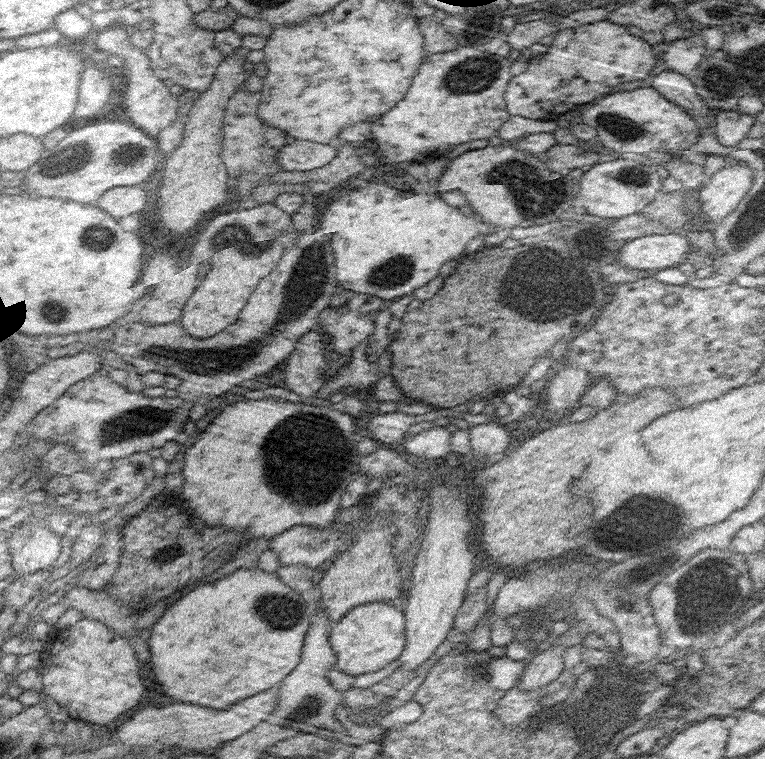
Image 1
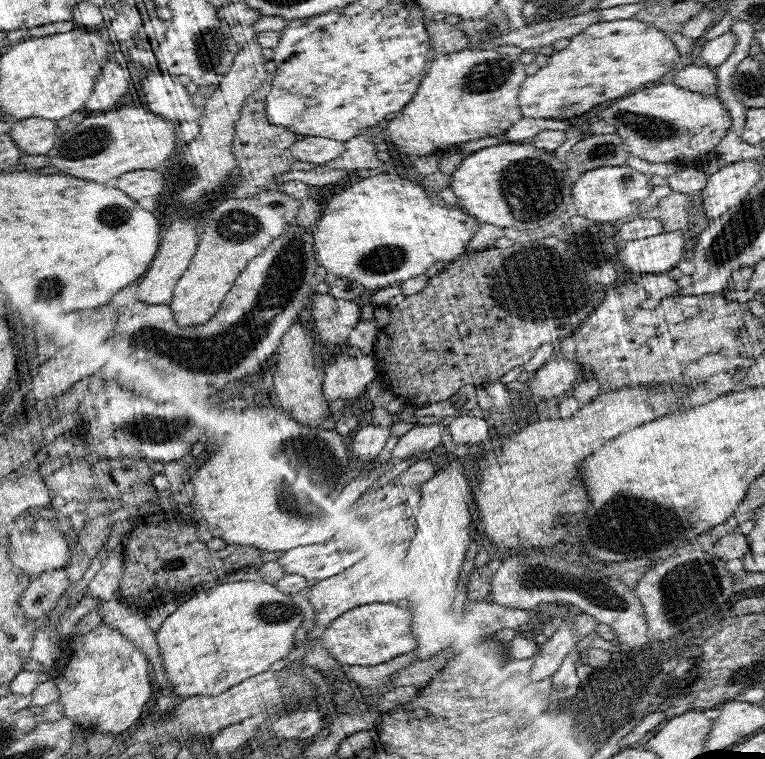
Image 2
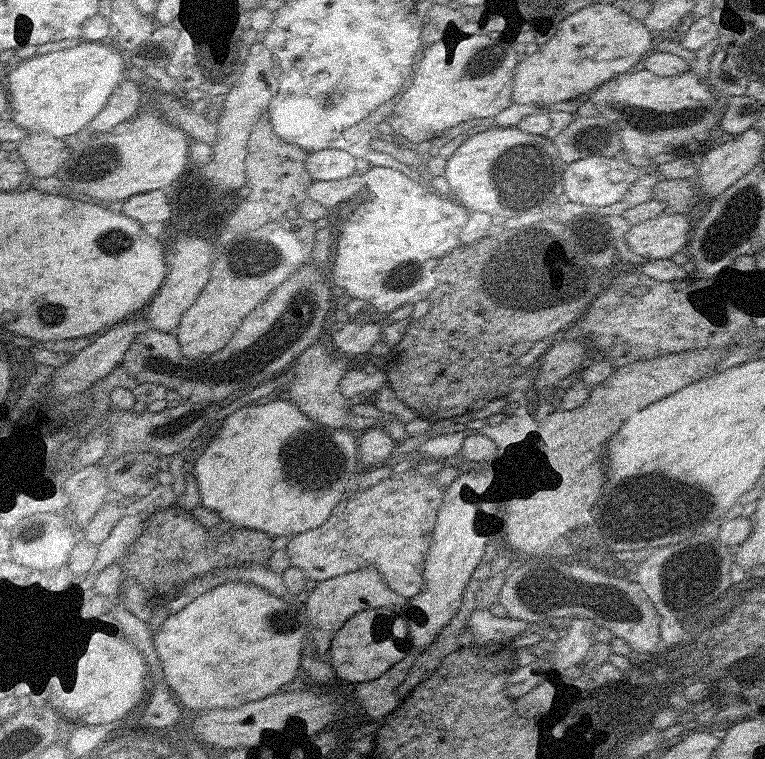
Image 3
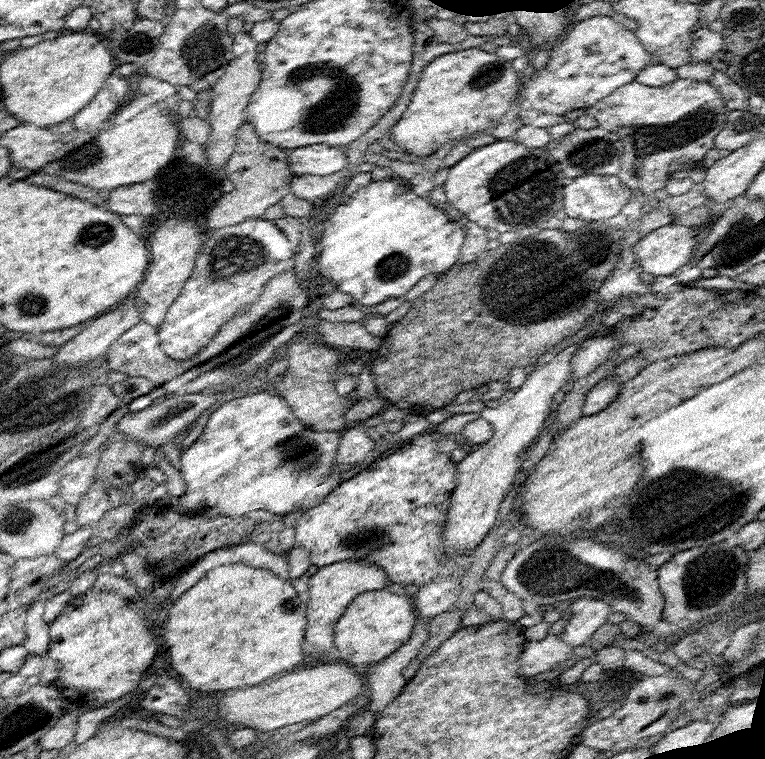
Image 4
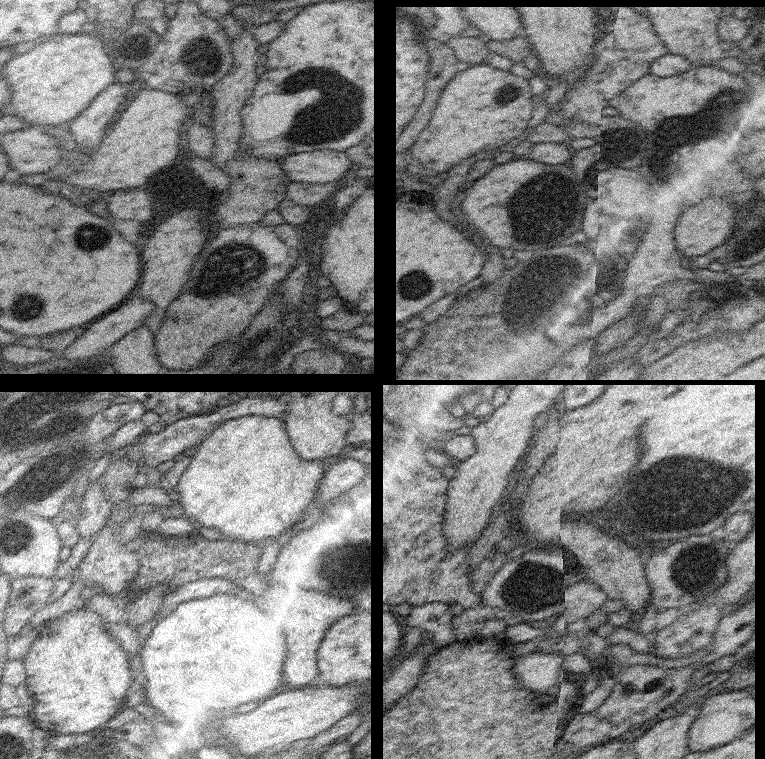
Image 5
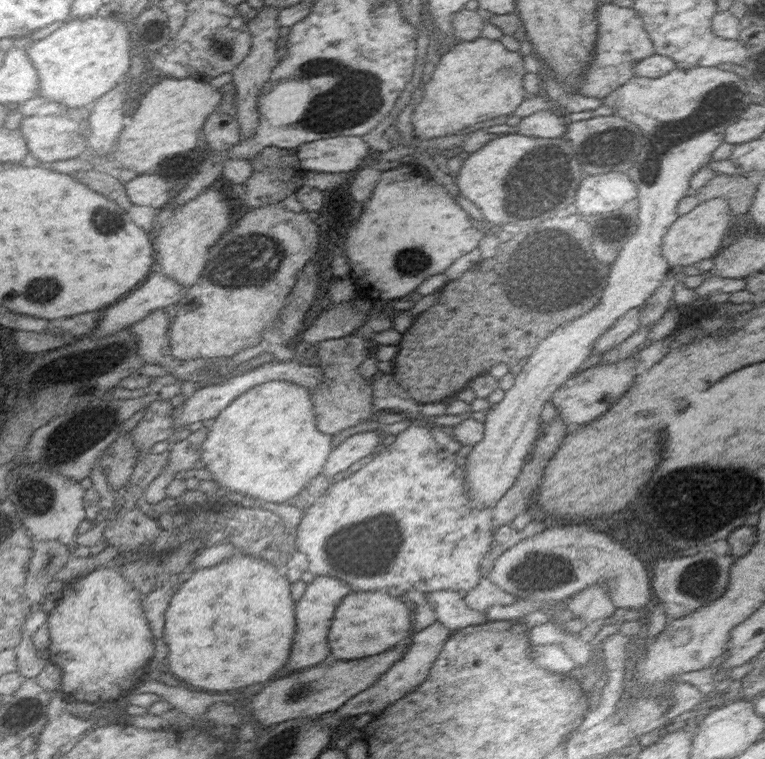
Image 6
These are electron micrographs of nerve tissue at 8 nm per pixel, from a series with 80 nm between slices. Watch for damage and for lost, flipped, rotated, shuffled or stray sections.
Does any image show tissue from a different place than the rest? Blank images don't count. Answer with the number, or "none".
none

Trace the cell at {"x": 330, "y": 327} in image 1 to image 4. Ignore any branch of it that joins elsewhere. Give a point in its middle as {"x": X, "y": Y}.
{"x": 338, "y": 334}

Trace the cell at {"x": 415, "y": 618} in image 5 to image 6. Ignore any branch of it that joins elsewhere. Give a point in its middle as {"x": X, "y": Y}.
{"x": 450, "y": 610}

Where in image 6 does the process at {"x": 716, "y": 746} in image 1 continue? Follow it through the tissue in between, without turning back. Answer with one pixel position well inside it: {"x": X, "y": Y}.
{"x": 672, "y": 755}

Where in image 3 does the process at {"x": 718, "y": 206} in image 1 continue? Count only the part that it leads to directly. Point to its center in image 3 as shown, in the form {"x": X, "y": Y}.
{"x": 722, "y": 168}

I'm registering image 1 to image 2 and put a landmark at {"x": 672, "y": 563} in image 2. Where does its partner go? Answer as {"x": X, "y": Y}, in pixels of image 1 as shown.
{"x": 691, "y": 558}

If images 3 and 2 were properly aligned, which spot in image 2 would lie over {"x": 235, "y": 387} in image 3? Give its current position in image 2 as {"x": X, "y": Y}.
{"x": 224, "y": 376}

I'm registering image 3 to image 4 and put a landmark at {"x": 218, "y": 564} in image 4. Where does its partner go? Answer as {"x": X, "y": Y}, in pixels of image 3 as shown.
{"x": 216, "y": 579}

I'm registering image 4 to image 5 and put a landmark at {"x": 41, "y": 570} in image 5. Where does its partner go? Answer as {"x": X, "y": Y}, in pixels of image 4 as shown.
{"x": 49, "y": 545}

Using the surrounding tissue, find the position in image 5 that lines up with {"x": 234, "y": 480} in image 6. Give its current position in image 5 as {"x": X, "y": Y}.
{"x": 216, "y": 510}

